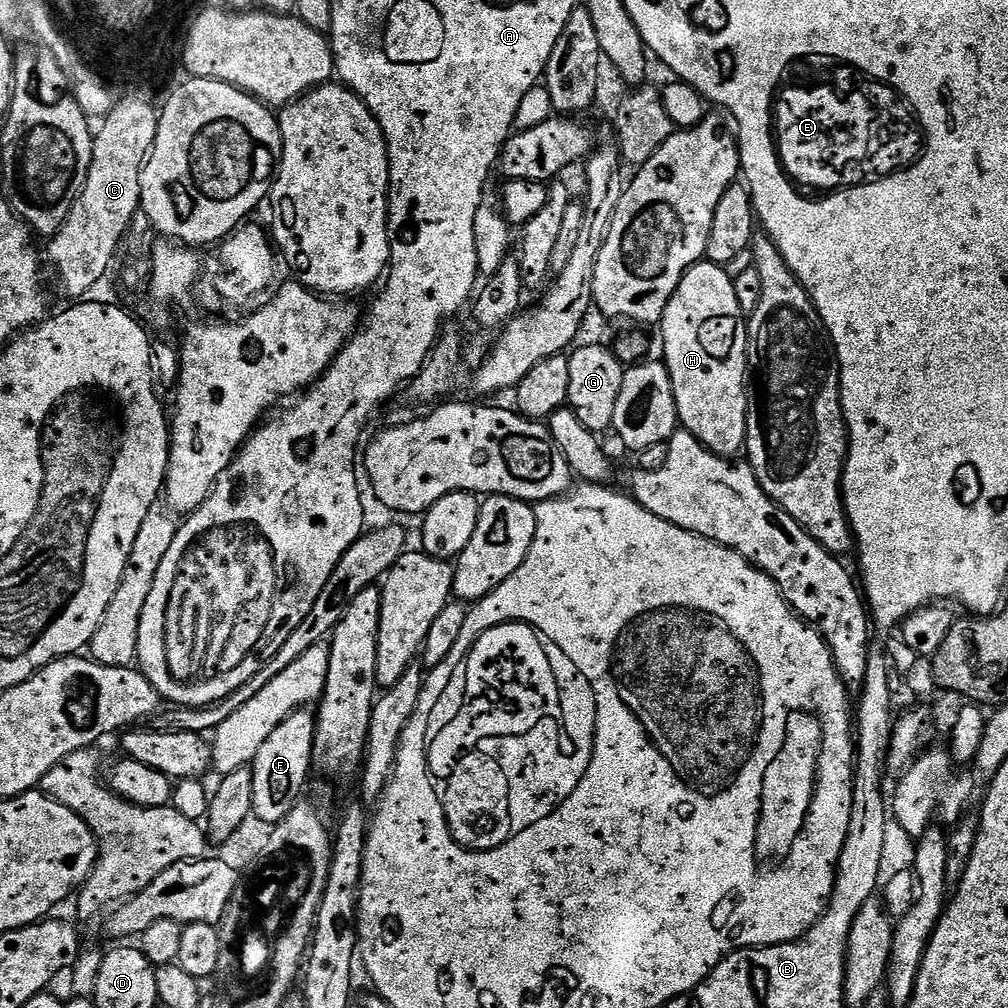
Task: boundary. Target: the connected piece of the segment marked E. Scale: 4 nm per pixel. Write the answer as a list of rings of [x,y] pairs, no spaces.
[[[798,54],[796,64],[786,72],[784,84],[776,92],[768,92],[768,142],[772,144],[774,154],[777,155],[777,168],[781,168],[781,173],[786,178],[789,189],[797,195],[801,203],[825,203],[827,200],[842,195],[846,190],[852,190],[858,186],[868,186],[870,182],[880,182],[882,178],[892,174],[900,174],[910,170],[910,166],[923,162],[930,153],[930,133],[929,127],[918,120],[916,104],[908,92],[894,92],[892,86],[886,86],[884,80],[878,76],[864,76],[864,68],[856,61],[848,60],[845,56],[840,58],[840,64],[830,62],[830,58],[812,58],[810,54]]]

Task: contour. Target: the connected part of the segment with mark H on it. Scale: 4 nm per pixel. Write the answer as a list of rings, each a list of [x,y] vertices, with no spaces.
[[[701,262],[696,264],[682,278],[674,290],[670,302],[664,311],[664,318],[658,325],[658,331],[664,335],[663,363],[668,366],[670,382],[674,390],[676,414],[683,431],[694,434],[714,454],[725,458],[741,455],[748,439],[748,402],[746,377],[748,366],[748,321],[746,308],[740,305],[740,296],[719,264]]]

